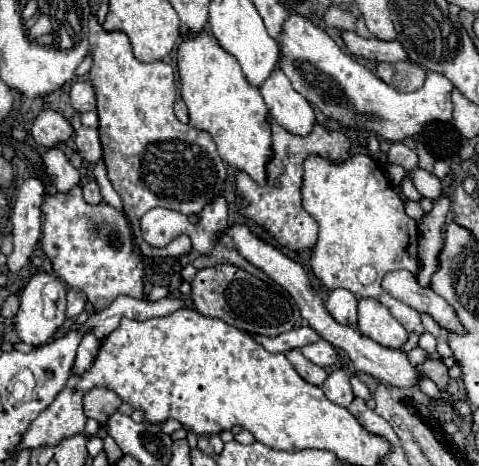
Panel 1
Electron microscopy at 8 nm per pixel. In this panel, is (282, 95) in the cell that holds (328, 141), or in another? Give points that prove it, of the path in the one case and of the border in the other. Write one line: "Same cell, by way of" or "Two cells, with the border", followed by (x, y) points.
Two cells, with the border (270, 120), (276, 121), (282, 128), (296, 136), (308, 136), (317, 124)

